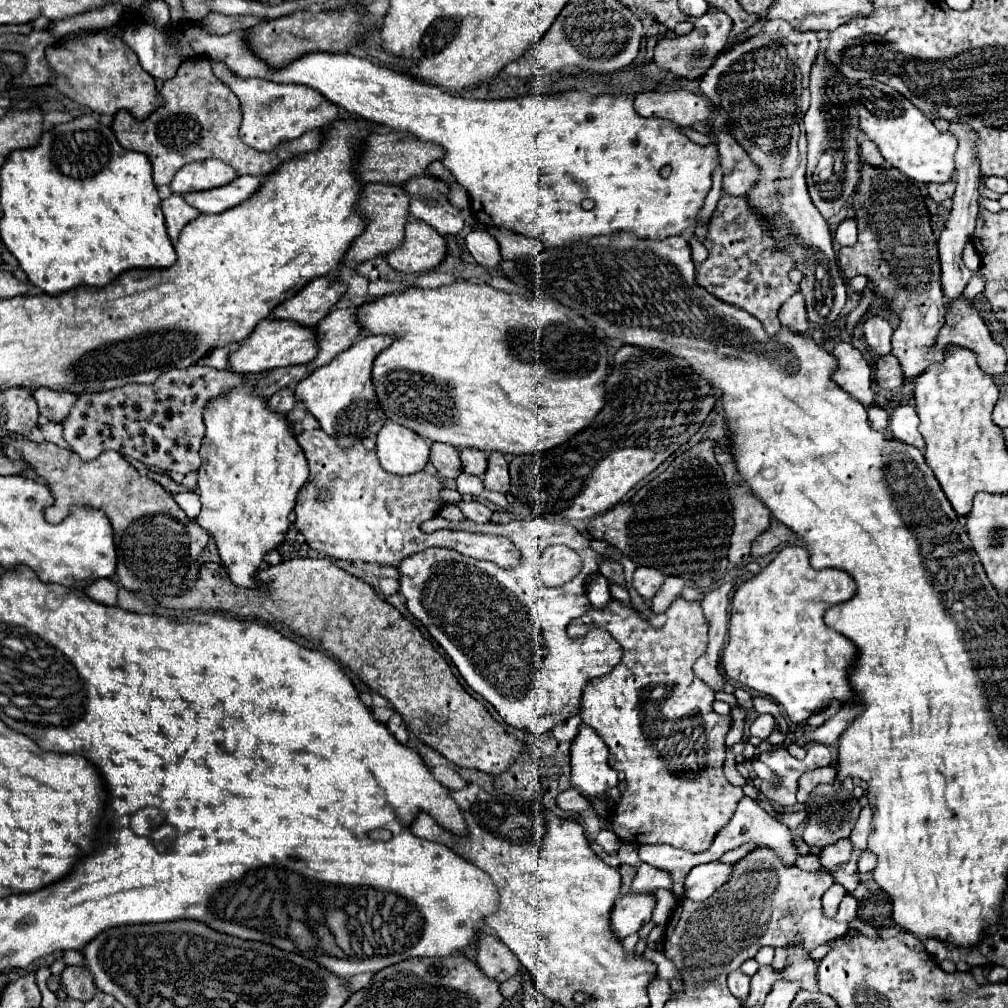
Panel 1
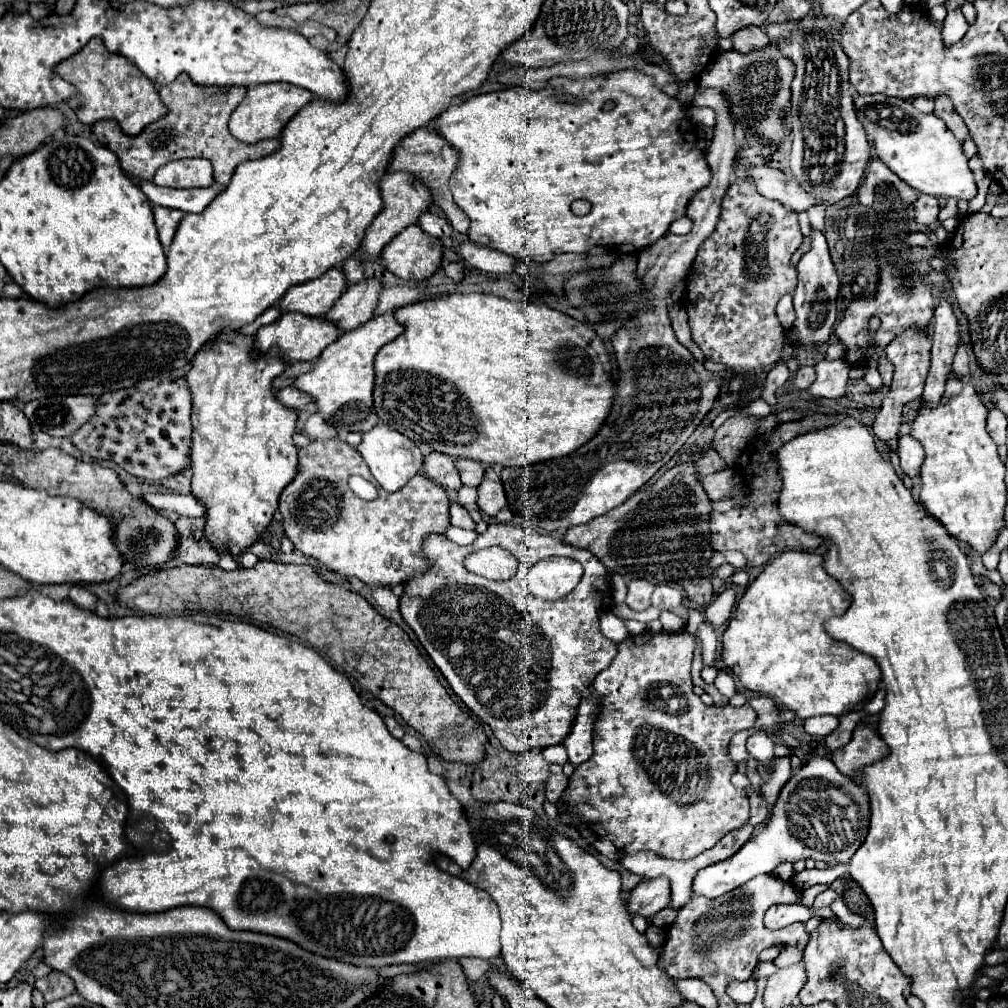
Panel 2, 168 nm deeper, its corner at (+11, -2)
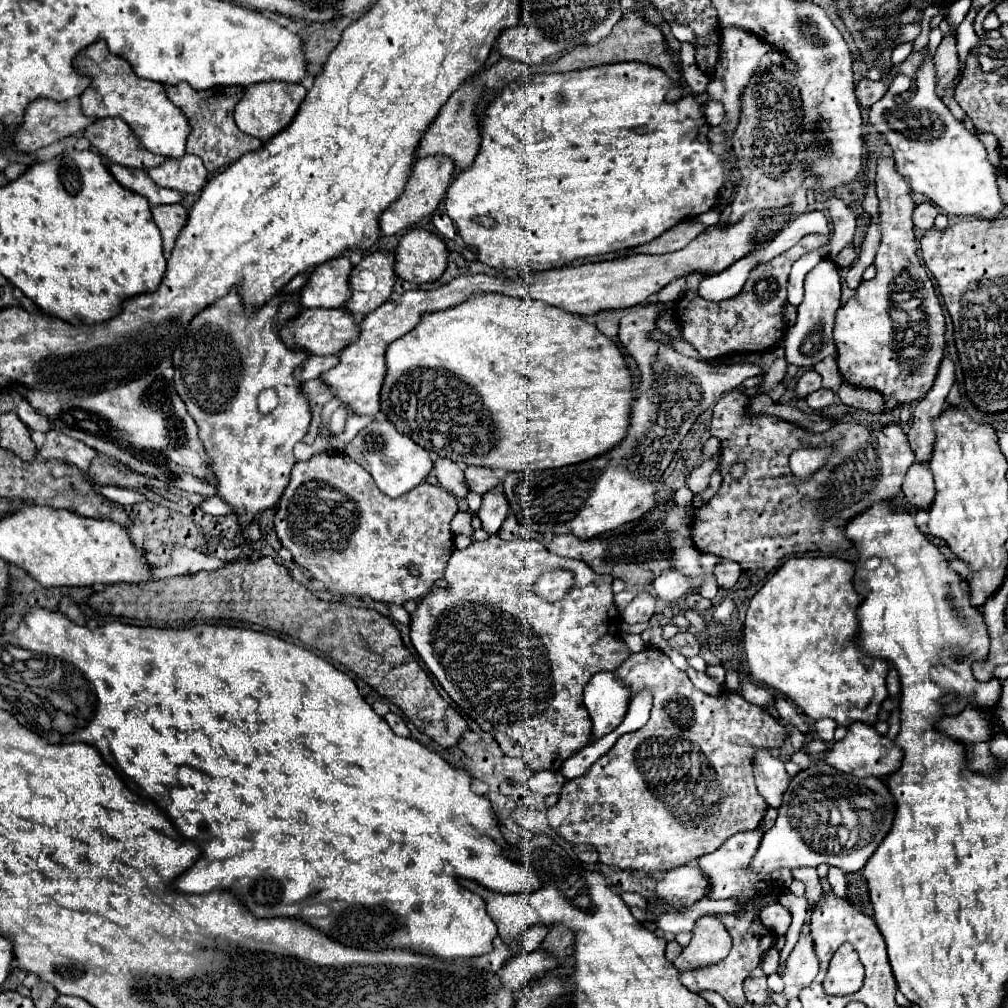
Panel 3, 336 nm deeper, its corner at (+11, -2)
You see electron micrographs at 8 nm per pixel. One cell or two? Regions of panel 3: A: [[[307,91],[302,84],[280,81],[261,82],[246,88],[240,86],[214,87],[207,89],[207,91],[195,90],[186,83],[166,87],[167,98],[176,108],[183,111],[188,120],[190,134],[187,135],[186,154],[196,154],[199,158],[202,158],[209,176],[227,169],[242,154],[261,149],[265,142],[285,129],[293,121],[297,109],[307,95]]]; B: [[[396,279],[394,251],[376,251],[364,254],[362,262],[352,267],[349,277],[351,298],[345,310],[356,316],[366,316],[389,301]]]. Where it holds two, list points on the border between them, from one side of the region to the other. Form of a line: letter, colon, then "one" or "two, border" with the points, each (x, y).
A: two, border (245, 88), (233, 109), (234, 121), (246, 134), (257, 137), (264, 142)
B: one

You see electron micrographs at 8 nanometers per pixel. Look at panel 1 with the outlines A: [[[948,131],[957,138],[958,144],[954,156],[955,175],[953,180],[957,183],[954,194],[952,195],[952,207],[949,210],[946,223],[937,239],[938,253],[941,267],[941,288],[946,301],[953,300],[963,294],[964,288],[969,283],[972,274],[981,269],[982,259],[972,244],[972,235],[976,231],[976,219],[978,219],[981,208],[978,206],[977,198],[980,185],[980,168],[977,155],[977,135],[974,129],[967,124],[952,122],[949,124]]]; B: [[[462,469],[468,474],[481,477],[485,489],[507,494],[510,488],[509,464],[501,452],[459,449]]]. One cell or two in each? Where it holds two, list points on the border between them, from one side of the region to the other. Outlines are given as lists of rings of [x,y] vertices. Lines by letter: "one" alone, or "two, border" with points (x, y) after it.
A: two, border (970, 240), (961, 250), (961, 261), (973, 272)
B: two, border (487, 453), (487, 465), (482, 476)

